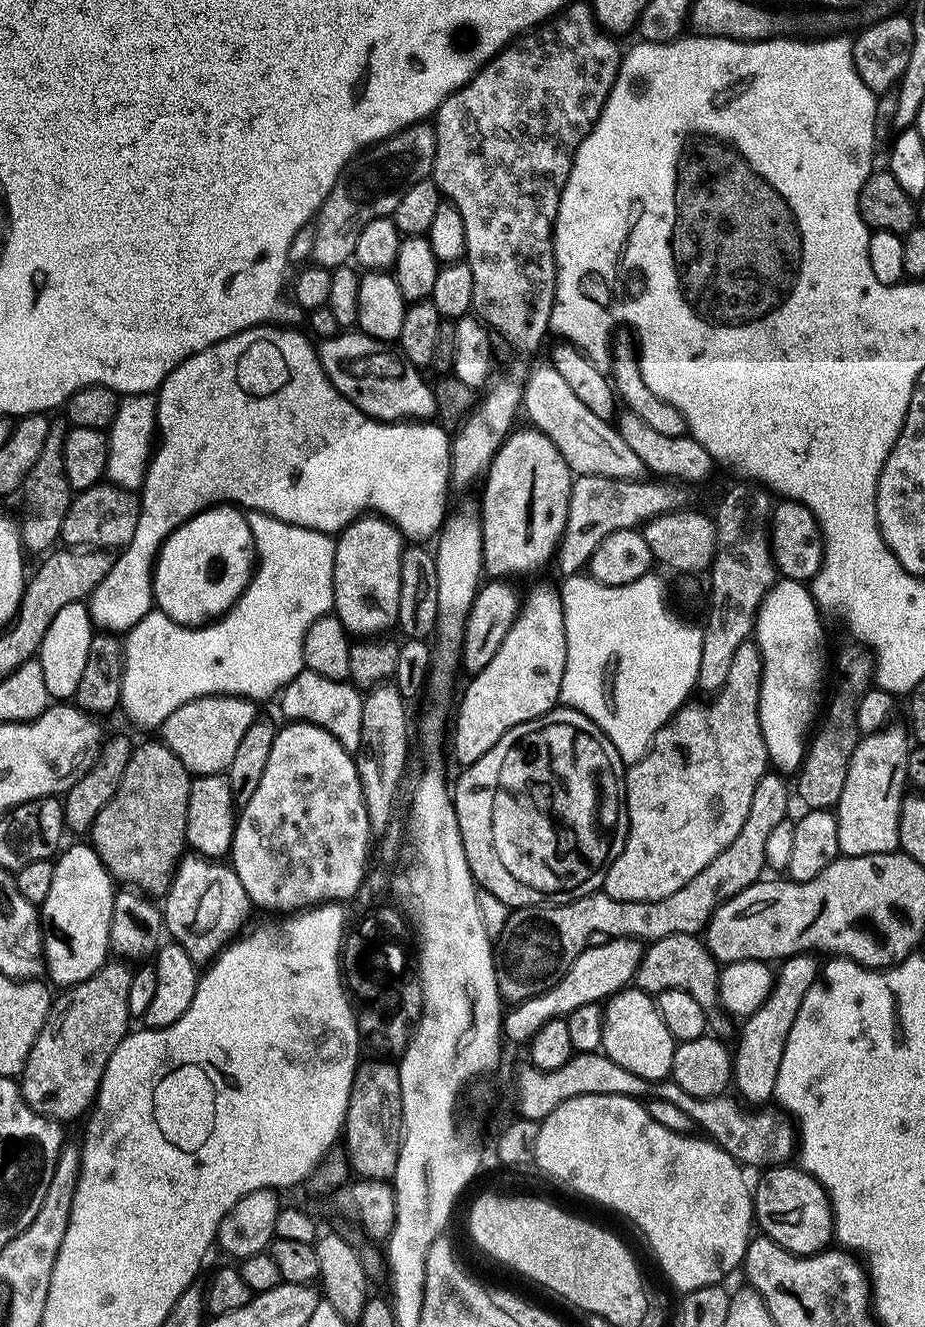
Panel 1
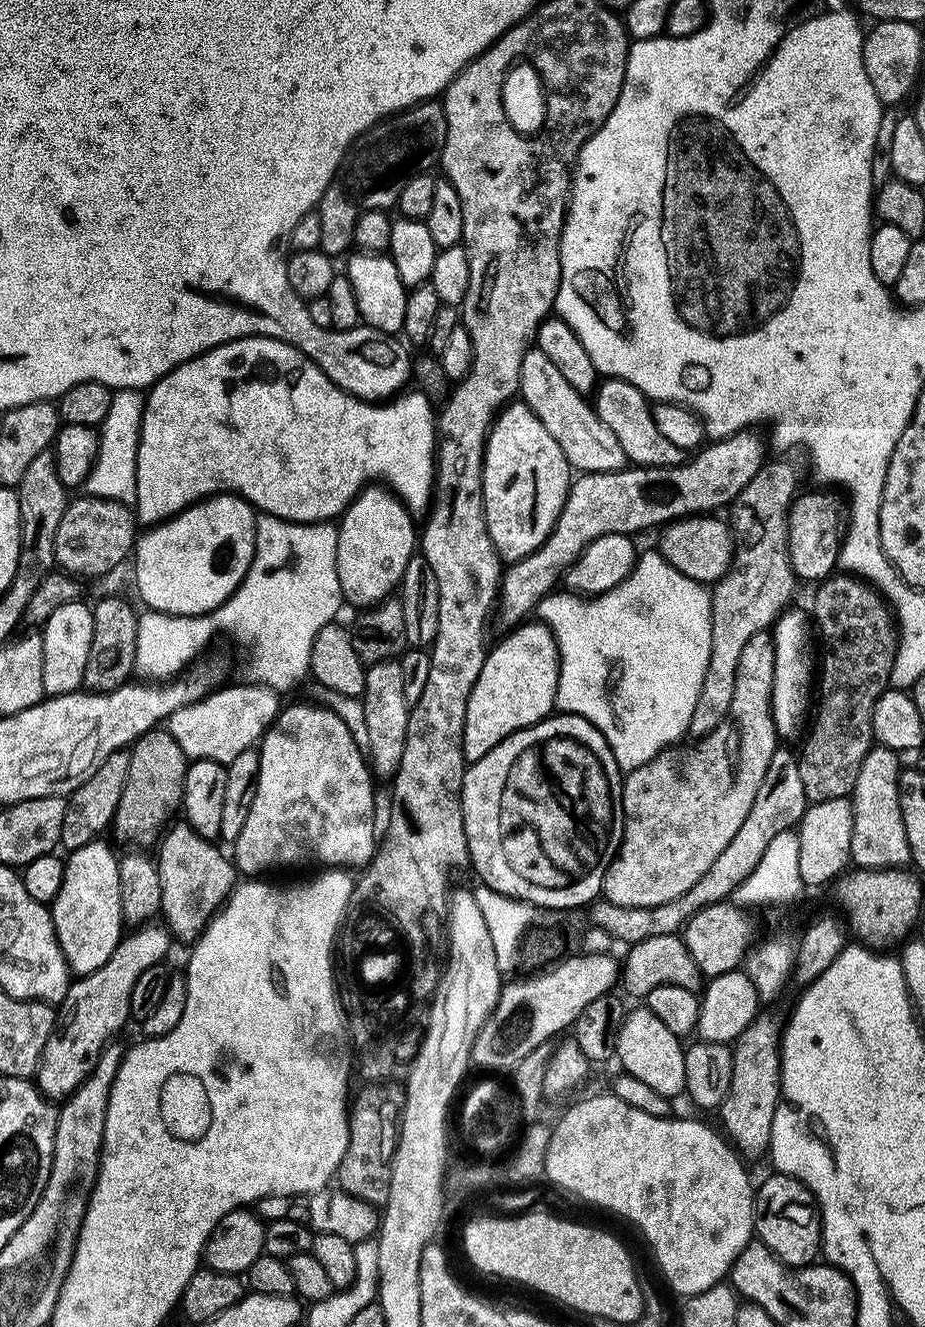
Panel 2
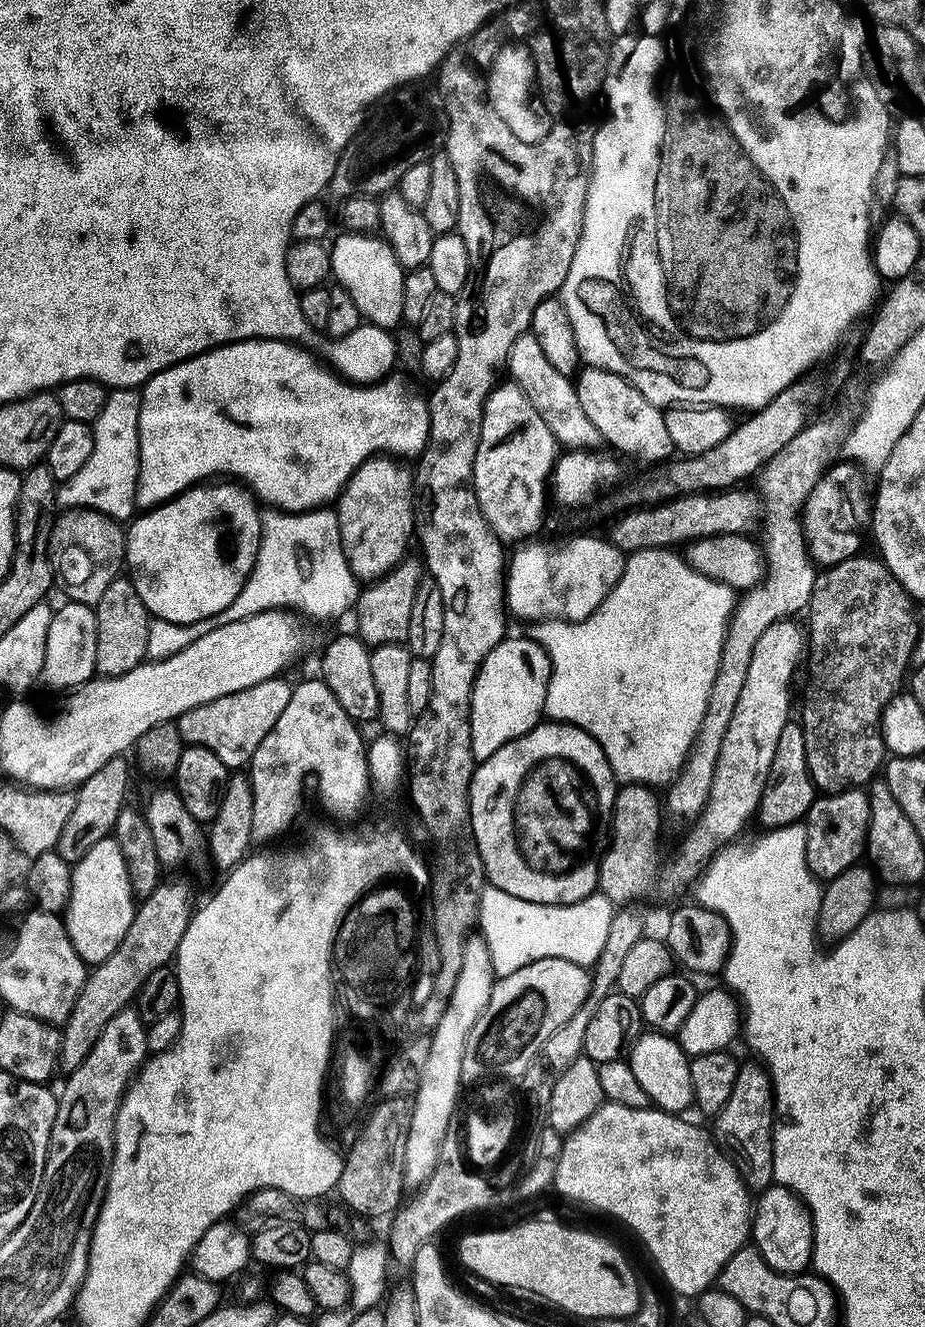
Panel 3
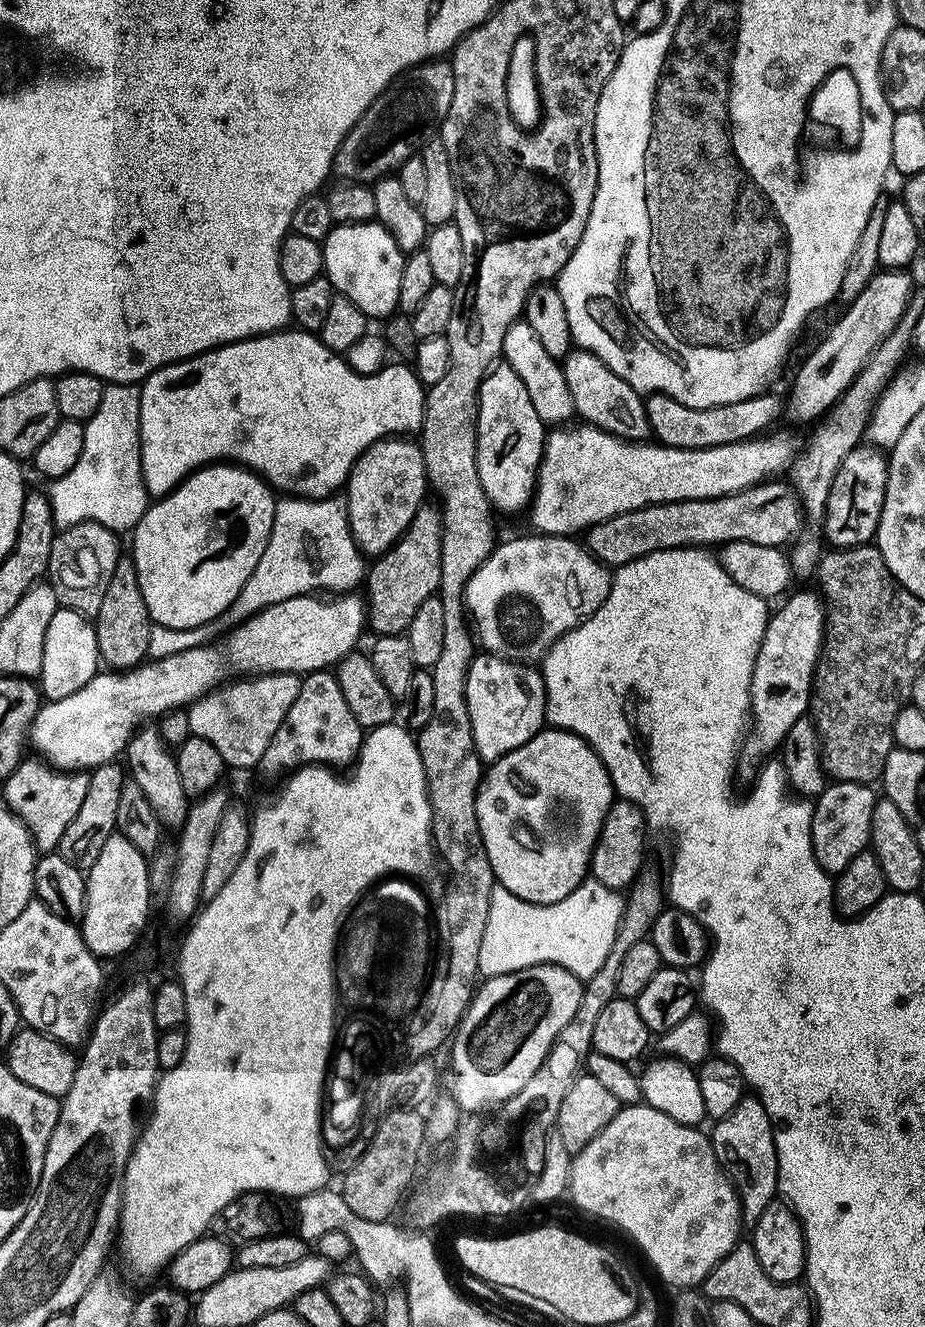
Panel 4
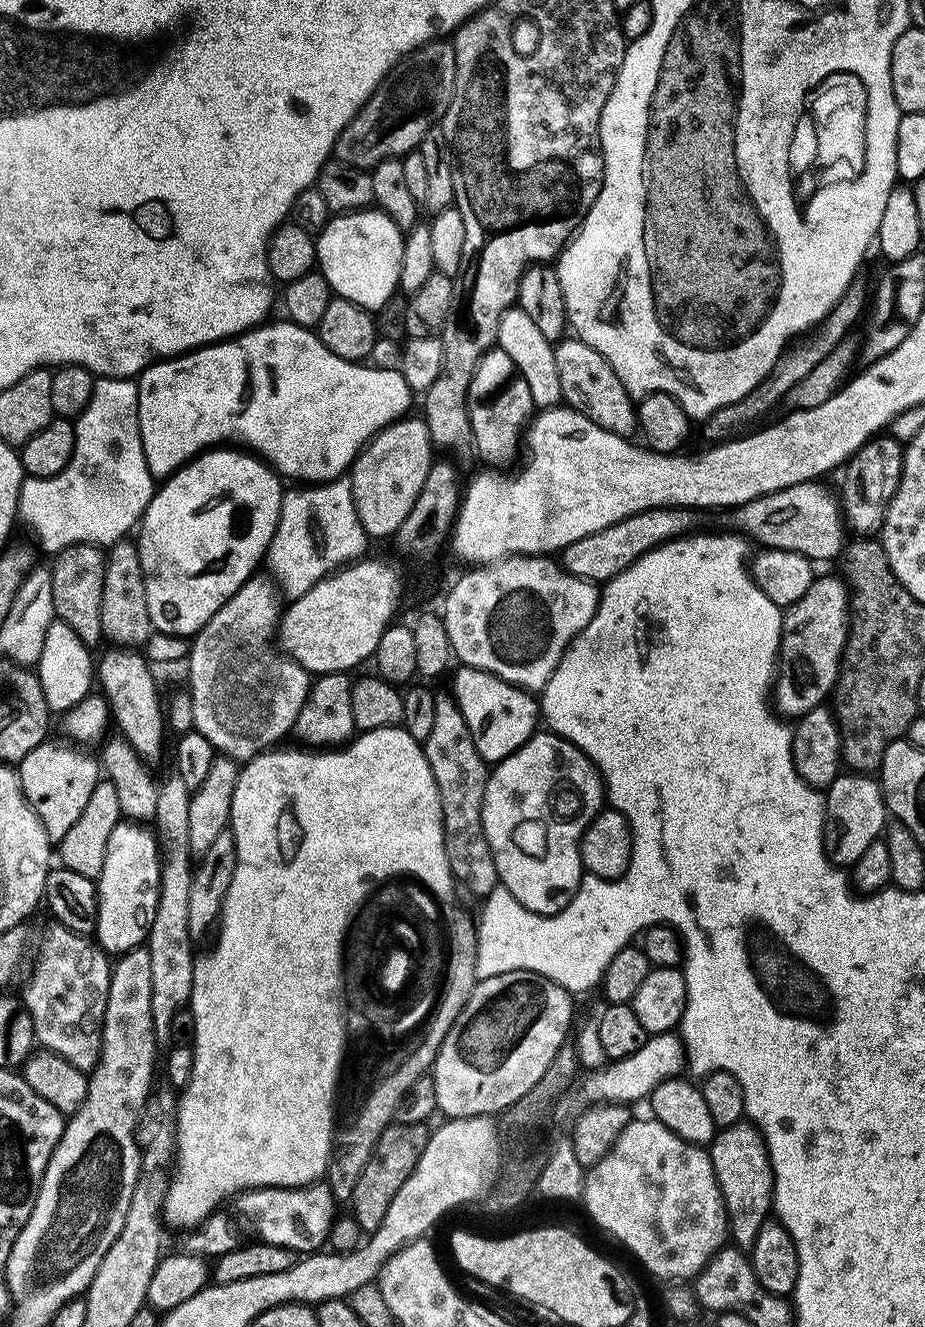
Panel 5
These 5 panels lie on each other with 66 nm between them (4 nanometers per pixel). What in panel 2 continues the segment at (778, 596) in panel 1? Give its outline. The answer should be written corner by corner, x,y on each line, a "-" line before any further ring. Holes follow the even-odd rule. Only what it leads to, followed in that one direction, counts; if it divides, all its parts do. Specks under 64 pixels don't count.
789,610
776,621
774,631
771,633
776,651
772,717
777,737
784,739
785,736
788,740
794,739
800,731
800,735
805,731
806,721
814,704
814,664
812,668
812,644
808,641
807,624
809,628
809,617
807,620
802,613

